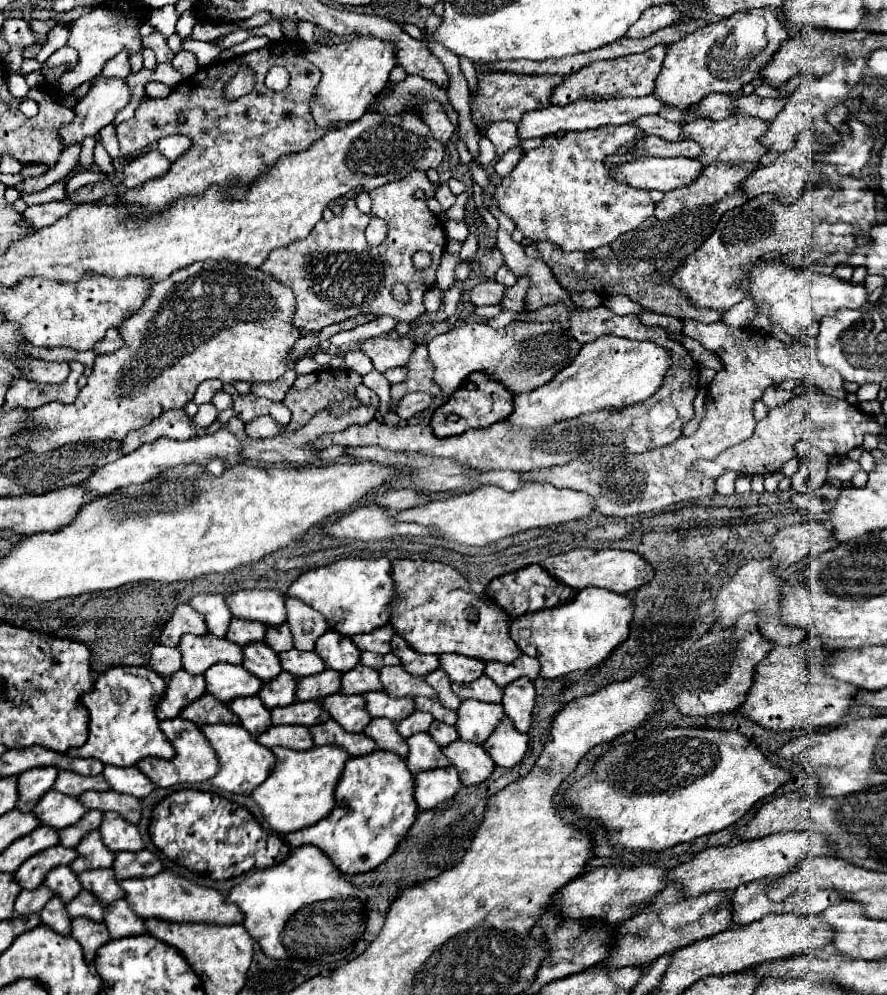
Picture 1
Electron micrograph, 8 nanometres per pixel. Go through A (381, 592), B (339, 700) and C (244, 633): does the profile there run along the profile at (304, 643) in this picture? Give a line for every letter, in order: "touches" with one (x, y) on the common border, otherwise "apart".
A: touches (312, 609)
B: apart
C: apart

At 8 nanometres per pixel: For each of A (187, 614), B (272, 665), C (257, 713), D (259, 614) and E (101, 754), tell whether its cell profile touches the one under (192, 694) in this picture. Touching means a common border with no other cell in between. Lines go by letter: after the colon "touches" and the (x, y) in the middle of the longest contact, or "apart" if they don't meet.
A: apart
B: apart
C: apart
D: apart
E: touches (158, 701)

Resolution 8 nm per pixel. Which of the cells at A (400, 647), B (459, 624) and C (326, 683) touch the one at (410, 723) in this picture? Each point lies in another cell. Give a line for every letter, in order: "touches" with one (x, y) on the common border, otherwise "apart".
A: apart
B: apart
C: apart

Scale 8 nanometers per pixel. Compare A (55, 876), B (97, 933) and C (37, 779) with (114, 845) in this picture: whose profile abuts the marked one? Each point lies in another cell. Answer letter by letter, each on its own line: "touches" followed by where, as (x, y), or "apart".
A: apart
B: apart
C: apart

